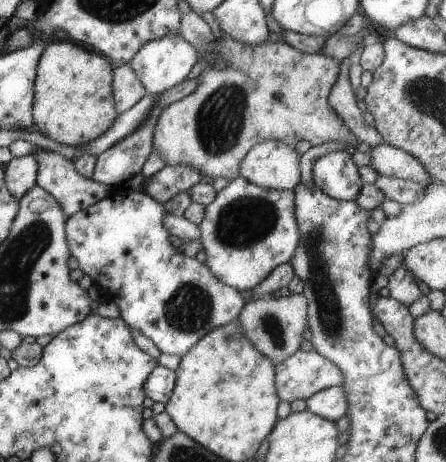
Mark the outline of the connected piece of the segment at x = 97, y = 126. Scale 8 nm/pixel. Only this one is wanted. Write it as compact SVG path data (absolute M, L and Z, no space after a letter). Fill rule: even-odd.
M49 42L37 59L32 102L36 130L51 140L83 146L113 124L115 112L111 79L113 63L96 51L73 42Z

